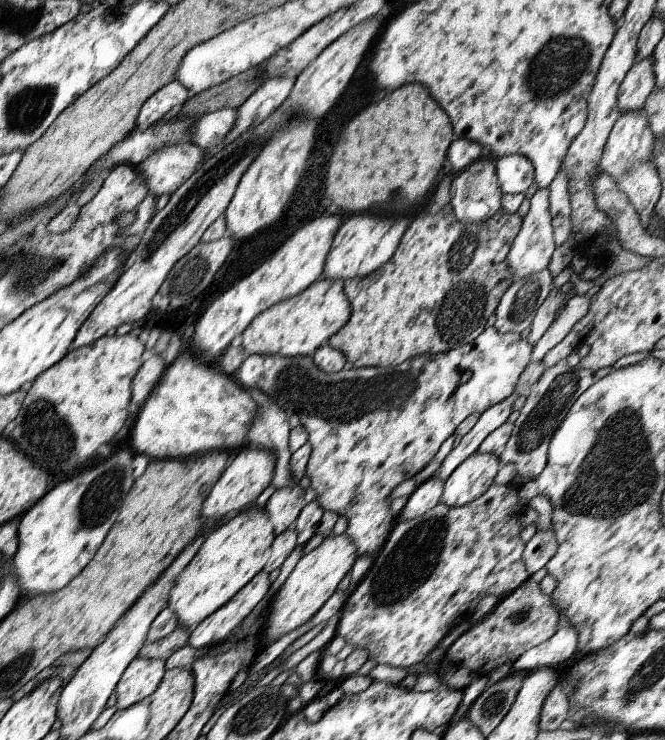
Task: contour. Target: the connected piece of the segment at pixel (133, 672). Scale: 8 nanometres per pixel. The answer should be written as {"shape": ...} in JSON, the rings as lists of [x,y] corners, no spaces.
{"shape":[[[137,655],[122,673],[114,692],[115,706],[125,709],[143,698],[150,696],[158,688],[166,668],[162,659],[149,659]]]}

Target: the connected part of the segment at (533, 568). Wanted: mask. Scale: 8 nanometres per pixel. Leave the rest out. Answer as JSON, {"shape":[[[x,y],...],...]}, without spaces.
{"shape":[[[553,529],[537,530],[523,550],[523,563],[528,574],[532,576],[546,566],[546,563],[556,554],[557,548],[558,541]]]}

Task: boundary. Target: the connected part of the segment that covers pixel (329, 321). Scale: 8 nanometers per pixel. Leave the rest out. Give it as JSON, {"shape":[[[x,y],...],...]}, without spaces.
{"shape":[[[322,276],[296,296],[277,302],[263,310],[240,334],[239,343],[246,355],[279,354],[301,357],[314,354],[329,338],[344,326],[352,314],[352,305],[344,290],[342,279]]]}

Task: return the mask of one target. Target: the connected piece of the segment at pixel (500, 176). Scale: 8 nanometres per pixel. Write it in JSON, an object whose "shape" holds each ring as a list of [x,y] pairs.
{"shape":[[[514,153],[495,159],[496,176],[503,193],[526,193],[536,179],[534,165],[526,156]]]}

